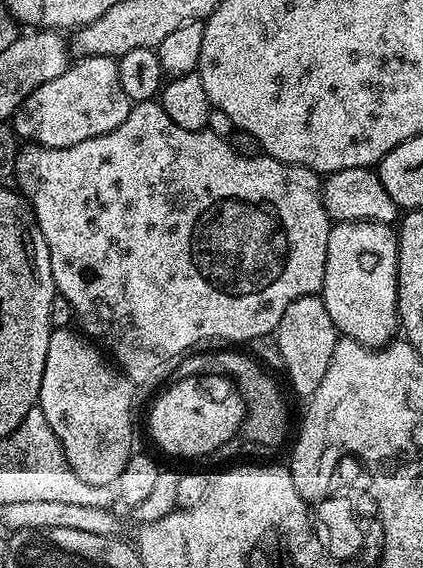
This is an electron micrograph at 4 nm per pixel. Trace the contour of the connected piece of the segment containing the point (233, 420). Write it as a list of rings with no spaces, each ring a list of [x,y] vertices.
[[[199,376],[173,380],[170,388],[158,398],[149,412],[149,432],[153,440],[169,456],[209,456],[216,448],[224,449],[242,431],[245,403],[240,392],[227,376]]]

